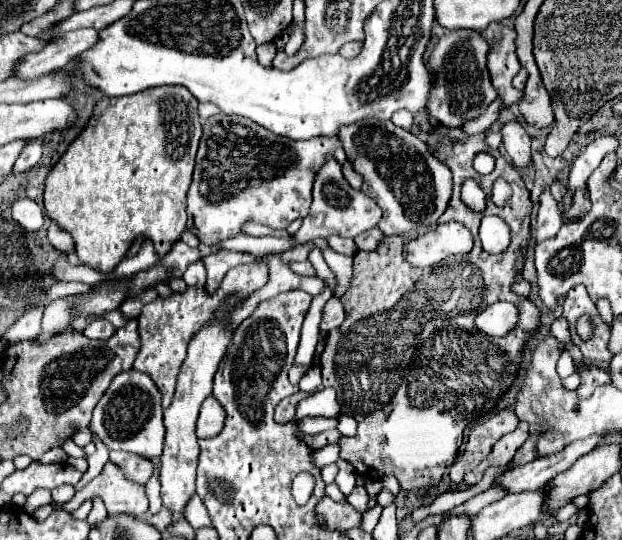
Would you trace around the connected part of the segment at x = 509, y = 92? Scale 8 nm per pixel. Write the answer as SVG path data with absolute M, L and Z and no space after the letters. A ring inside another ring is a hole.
M491 23L481 35L491 45L491 51L487 55L487 67L491 73L491 83L499 93L503 105L511 107L521 103L523 91L515 89L511 83L515 73L521 69L515 55L515 29L507 23Z

